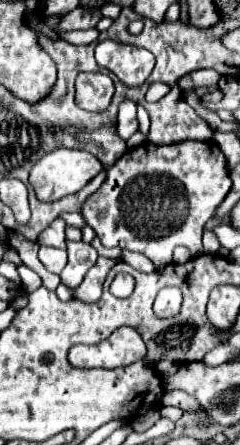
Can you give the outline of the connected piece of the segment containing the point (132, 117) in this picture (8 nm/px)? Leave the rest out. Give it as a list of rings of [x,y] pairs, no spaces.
[[[125,100],[119,105],[117,131],[124,141],[138,131],[137,111],[134,108],[137,108],[137,105],[131,100]]]

